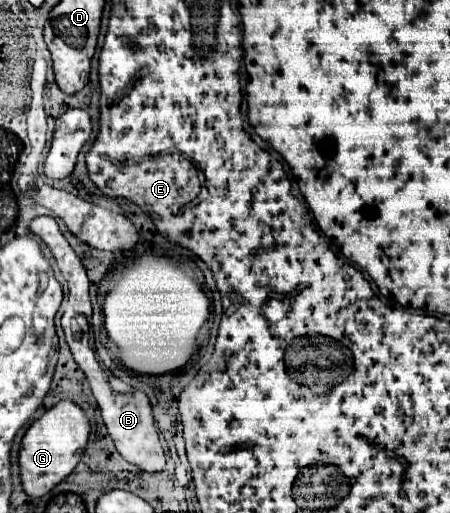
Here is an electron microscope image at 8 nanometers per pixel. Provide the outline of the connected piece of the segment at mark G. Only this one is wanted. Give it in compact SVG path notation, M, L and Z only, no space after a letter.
M62 399L60 403L50 407L38 421L30 425L30 429L22 439L20 477L24 491L30 497L42 497L60 481L64 481L80 463L88 443L88 435L90 435L90 425L86 421L86 413L82 413L82 409L74 405L74 401Z

